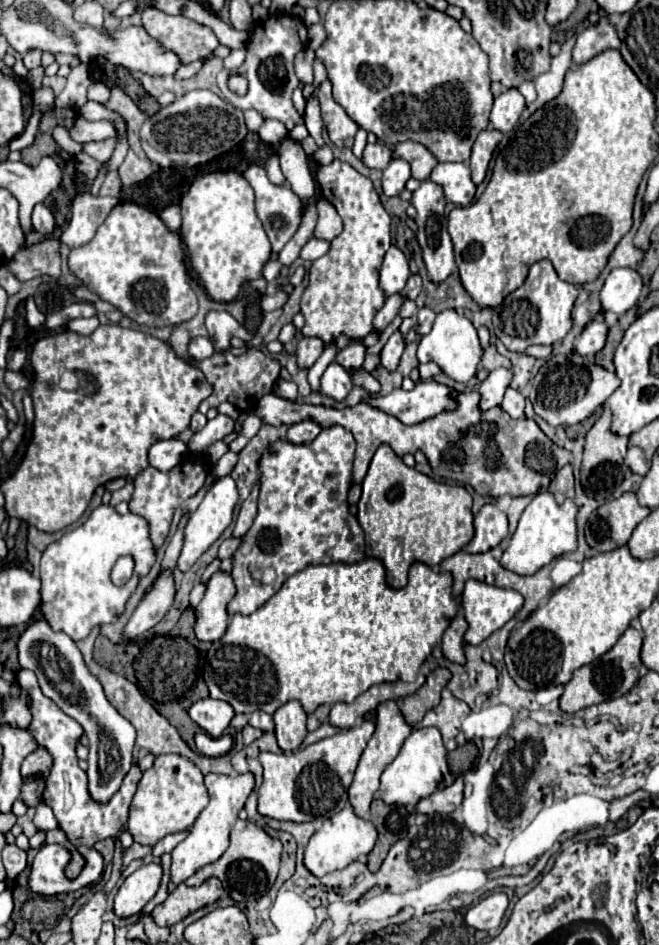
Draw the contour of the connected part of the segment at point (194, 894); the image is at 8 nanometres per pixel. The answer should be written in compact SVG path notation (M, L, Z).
M208 878L202 886L190 888L186 884L176 886L168 898L152 910L152 918L158 926L172 926L184 920L188 914L214 904L222 896L222 884L218 878Z

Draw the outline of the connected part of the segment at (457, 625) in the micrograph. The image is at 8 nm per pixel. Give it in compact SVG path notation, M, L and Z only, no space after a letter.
M456 616L452 620L452 624L448 626L448 630L442 636L442 652L444 658L448 658L450 662L456 664L466 664L466 656L464 656L464 632L466 632L468 624L464 620L464 616Z

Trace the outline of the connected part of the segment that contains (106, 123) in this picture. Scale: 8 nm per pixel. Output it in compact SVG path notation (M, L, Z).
M78 118L76 124L70 128L70 136L76 142L100 142L106 138L114 138L118 134L116 124L112 120L100 120L100 122L88 122Z

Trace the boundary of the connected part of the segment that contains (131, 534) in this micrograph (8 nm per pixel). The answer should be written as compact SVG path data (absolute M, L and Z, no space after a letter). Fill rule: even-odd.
M98 506L96 510L92 510L90 518L82 526L66 532L60 540L52 542L42 554L42 562L40 562L42 606L40 608L42 608L44 618L48 620L50 628L54 632L64 632L74 642L78 642L78 640L84 640L92 632L94 626L116 622L122 616L130 594L136 590L138 580L142 576L146 576L150 566L154 564L154 554L156 554L156 550L148 538L148 522L142 516L130 514L130 512L122 516L112 506ZM118 556L134 558L134 574L124 586L114 586L110 580L110 572L112 572L112 566L116 564Z

